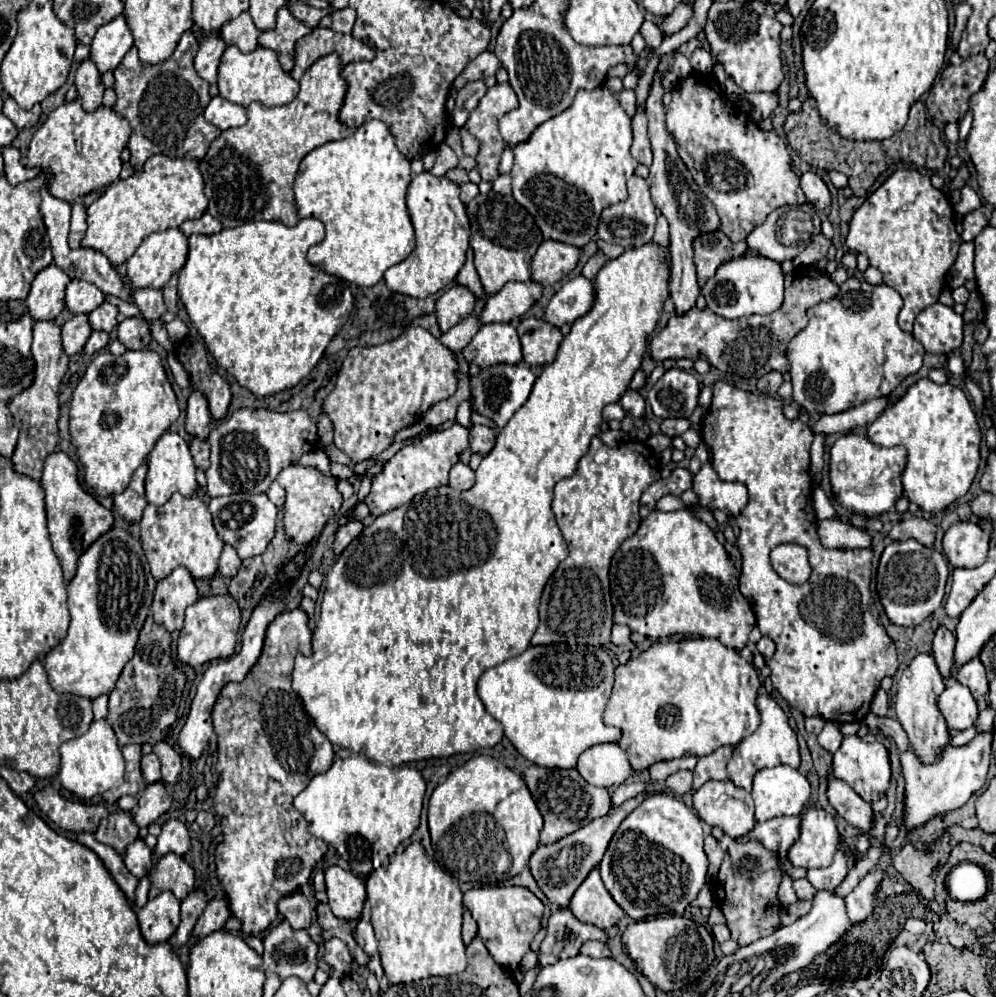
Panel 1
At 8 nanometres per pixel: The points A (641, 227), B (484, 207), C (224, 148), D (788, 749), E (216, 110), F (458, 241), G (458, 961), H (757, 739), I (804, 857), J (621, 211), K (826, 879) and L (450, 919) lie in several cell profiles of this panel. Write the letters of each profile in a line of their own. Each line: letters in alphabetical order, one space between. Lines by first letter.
A J
B
C
D H
E
F
G L
I
K

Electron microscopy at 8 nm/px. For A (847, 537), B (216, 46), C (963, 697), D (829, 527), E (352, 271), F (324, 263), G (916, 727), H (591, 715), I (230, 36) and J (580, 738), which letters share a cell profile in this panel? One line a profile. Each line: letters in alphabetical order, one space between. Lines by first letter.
A D
B
C
E F
G
H J
I

